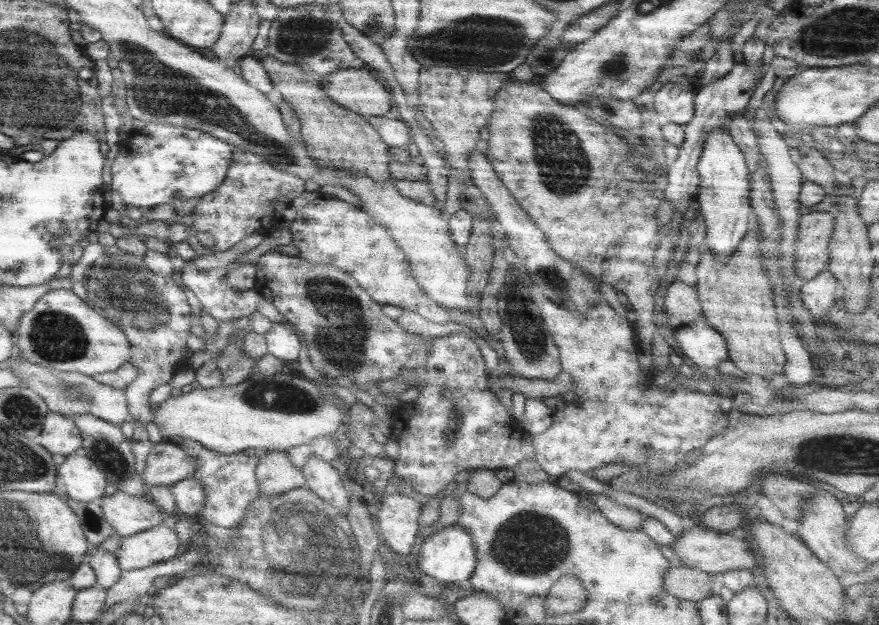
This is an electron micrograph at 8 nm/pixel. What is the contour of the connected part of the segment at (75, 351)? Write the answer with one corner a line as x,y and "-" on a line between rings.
70,289
47,291
19,318
15,345
28,362
59,372
76,372
89,377
117,371
129,362
130,343
112,322
94,312

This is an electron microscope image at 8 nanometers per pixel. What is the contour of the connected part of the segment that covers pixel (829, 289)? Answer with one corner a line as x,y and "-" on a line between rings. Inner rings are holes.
826,268
818,276
807,280
800,288
801,299
809,313
816,320
825,321
830,307
838,300
836,298
837,278

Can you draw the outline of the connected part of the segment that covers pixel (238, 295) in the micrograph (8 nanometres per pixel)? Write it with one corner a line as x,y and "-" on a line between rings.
186,261
184,268
181,271
182,284
194,292
196,298
200,300
200,306
206,314
215,318
219,322
236,321
240,317
248,317
258,310
260,303
263,303
265,298
258,291
248,289
239,291
232,289
226,284
227,267
216,267
210,270
200,270
192,264
192,261

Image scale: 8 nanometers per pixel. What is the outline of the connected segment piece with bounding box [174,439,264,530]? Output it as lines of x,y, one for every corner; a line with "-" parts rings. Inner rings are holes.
178,439
174,443
196,461
196,470
192,476
203,486
205,492
203,509
200,514
206,519
206,522
226,530
238,527
238,524
244,520
247,508
258,497
259,488
255,470
258,461
264,457
264,451
258,450
255,456
246,456
244,452
220,455
207,450
194,440

